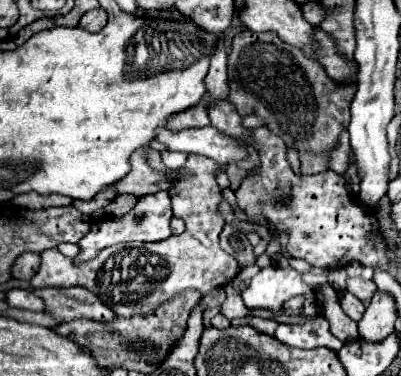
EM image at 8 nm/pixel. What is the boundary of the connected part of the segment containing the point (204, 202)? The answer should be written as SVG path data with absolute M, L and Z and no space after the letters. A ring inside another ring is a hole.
M142 147L140 151L146 153L148 165L154 171L170 175L172 187L168 193L172 197L173 216L186 221L186 231L182 235L172 235L160 243L118 243L100 251L96 259L80 265L74 265L70 257L64 257L58 249L48 249L40 253L40 269L30 279L30 285L34 289L84 287L98 295L100 301L114 311L114 315L132 317L154 311L160 303L180 295L186 289L196 289L202 295L208 295L212 289L222 287L222 281L226 285L236 279L240 265L218 245L218 235L224 227L224 219L216 211L222 199L214 175L218 163L202 155L190 155L182 169L172 171L162 163L158 151L150 147Z

